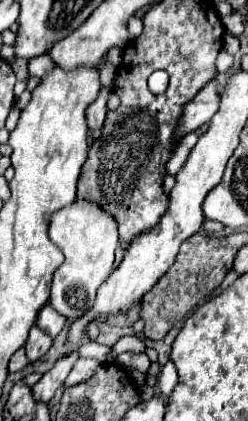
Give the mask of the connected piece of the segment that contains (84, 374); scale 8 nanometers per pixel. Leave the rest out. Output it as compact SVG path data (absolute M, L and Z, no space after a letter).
M81 357L81 359L75 363L75 367L71 369L69 377L65 379L65 387L73 387L75 383L81 383L81 381L91 379L91 375L95 373L95 367L99 367L97 361L93 361L93 359L83 359L83 357Z

